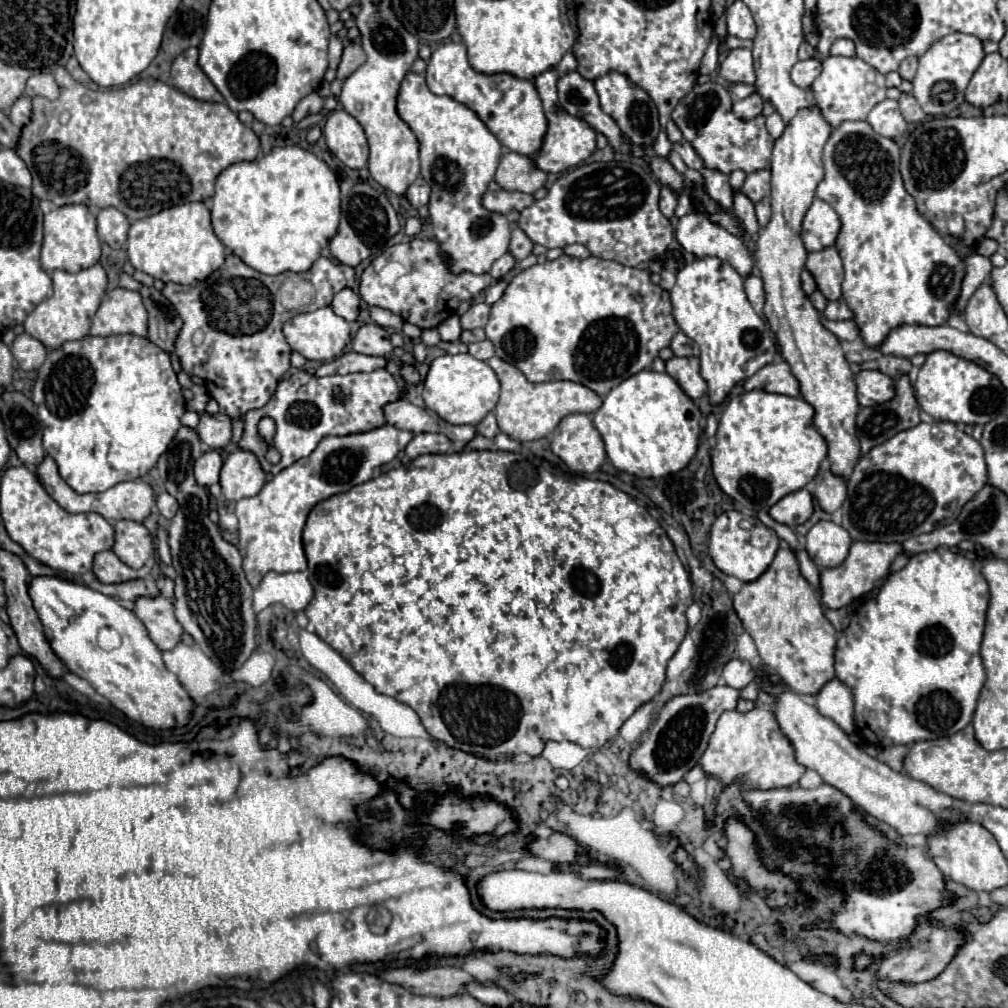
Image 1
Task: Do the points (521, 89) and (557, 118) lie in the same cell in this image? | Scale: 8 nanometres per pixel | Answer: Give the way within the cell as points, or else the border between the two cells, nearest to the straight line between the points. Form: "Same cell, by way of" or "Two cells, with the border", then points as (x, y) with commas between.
Two cells, with the border (533, 81), (540, 95), (547, 118), (547, 134), (543, 137), (542, 147), (536, 154), (535, 159)

